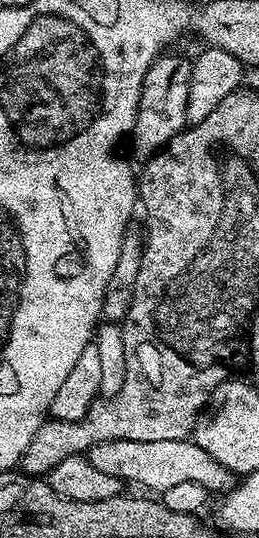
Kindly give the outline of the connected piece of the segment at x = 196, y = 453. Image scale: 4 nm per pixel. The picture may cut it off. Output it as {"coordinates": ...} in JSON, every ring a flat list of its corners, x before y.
{"coordinates":[[117,439,116,441,98,442,89,448,86,458,94,469,100,473,116,477,126,483,138,483,154,493,167,491,183,481,195,481,203,485,208,493,216,492,223,495,231,491,236,485,236,477,215,458,205,453,204,449,194,444,193,440,181,439,180,441,128,441]]}

